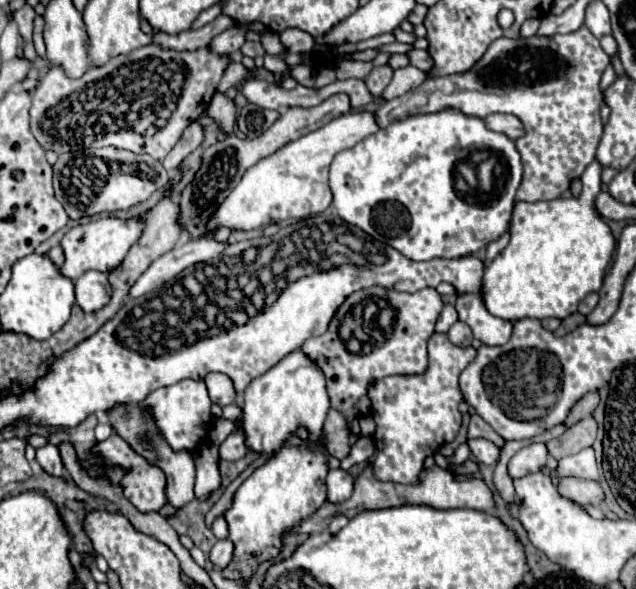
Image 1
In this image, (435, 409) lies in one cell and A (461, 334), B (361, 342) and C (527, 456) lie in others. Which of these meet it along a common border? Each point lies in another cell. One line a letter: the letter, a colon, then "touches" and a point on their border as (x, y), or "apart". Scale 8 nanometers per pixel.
A: touches (455, 345)
B: touches (405, 373)
C: apart

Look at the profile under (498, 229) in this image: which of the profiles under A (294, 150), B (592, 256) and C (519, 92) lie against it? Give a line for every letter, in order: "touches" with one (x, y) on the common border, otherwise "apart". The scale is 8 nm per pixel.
A: touches (333, 158)
B: touches (511, 215)
C: touches (433, 113)

